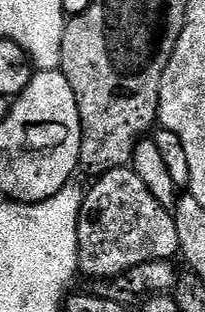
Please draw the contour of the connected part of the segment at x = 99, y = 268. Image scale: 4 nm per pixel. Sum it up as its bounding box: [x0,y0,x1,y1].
[77,167,179,281]

